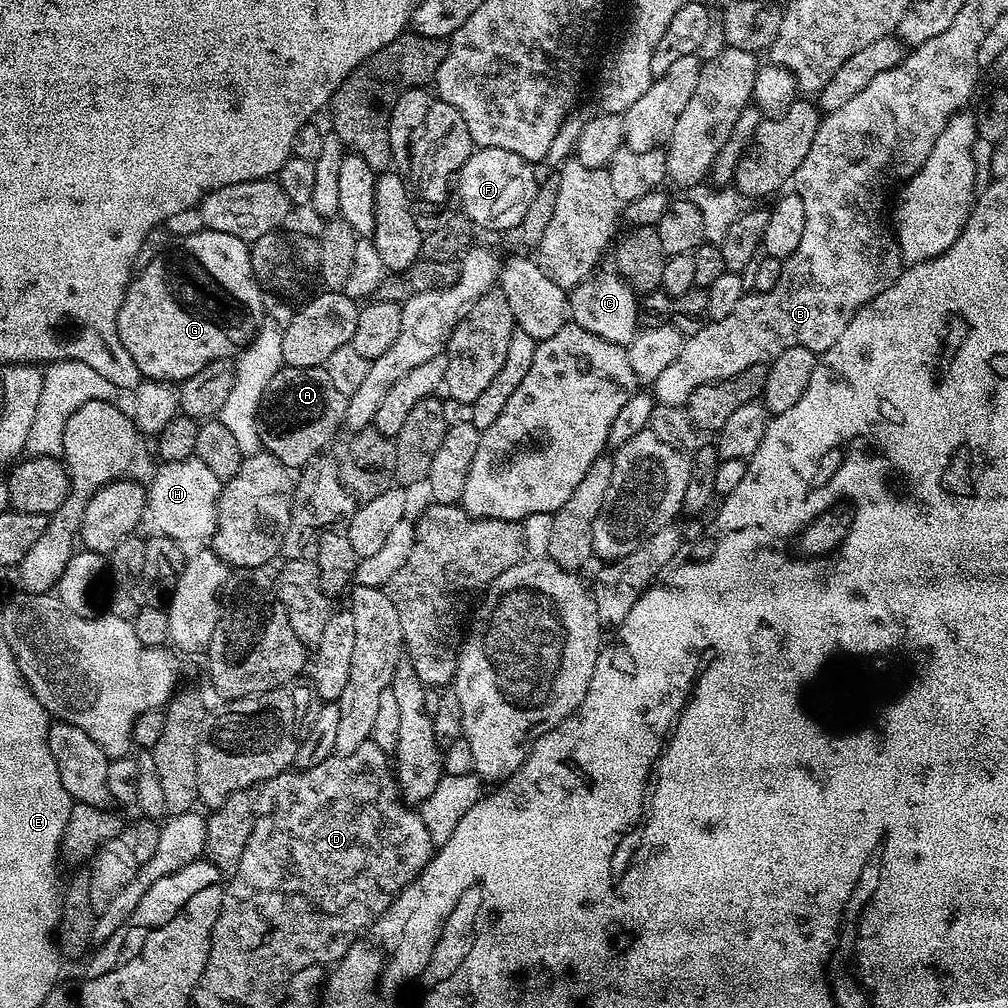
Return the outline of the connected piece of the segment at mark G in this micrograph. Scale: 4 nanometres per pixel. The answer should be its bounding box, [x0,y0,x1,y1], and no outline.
[116,230,266,382]

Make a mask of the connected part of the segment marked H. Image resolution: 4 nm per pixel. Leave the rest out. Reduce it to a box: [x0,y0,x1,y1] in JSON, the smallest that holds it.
[147,459,222,540]

